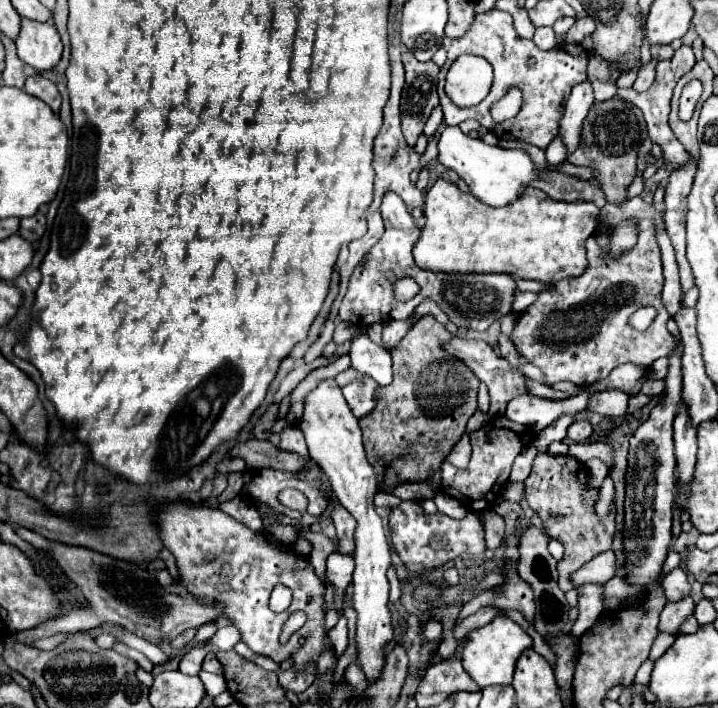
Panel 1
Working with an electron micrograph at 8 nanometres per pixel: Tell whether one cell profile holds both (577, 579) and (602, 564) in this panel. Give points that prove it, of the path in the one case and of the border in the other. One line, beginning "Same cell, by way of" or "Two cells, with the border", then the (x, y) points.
Same cell, by way of (590, 574)

